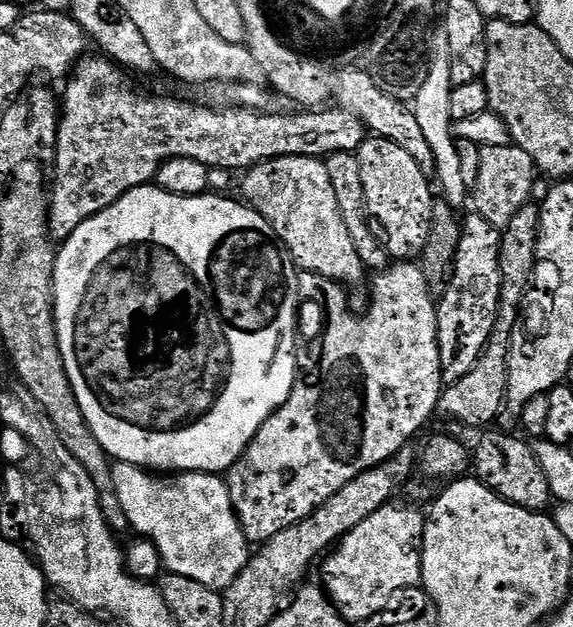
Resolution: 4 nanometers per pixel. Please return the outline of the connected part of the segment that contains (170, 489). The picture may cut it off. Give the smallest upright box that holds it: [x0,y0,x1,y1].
[112,462,250,592]

